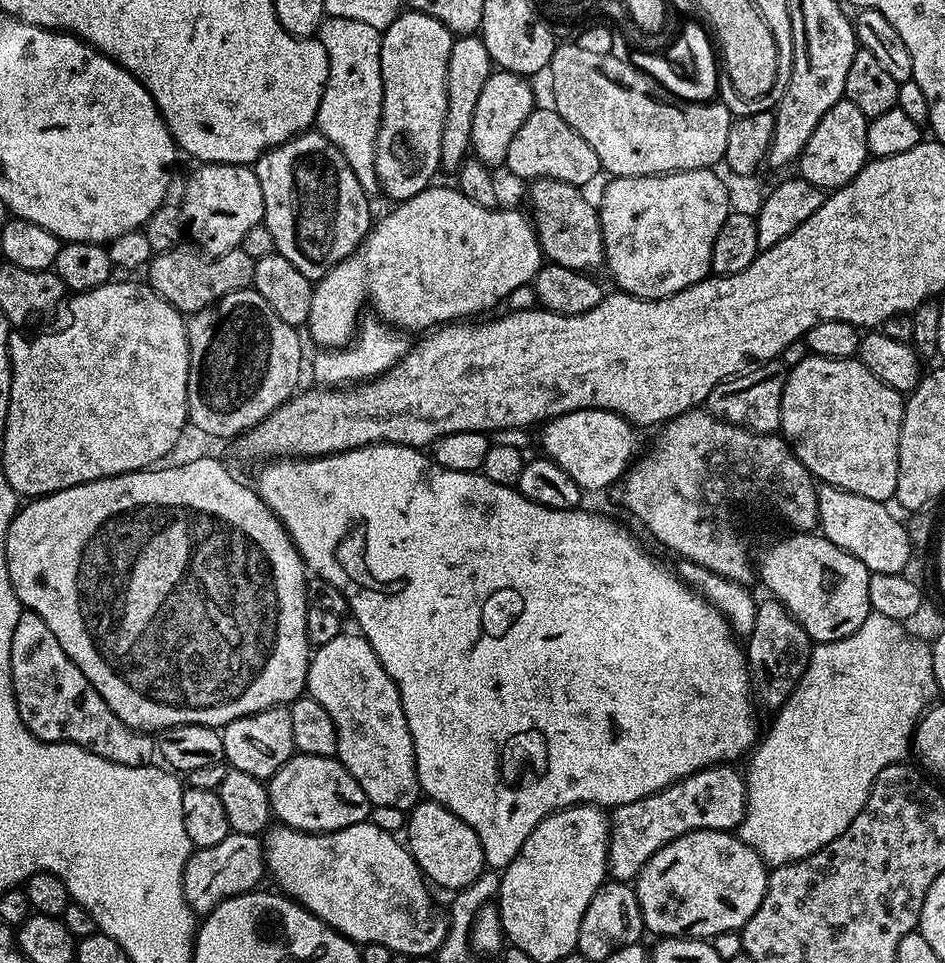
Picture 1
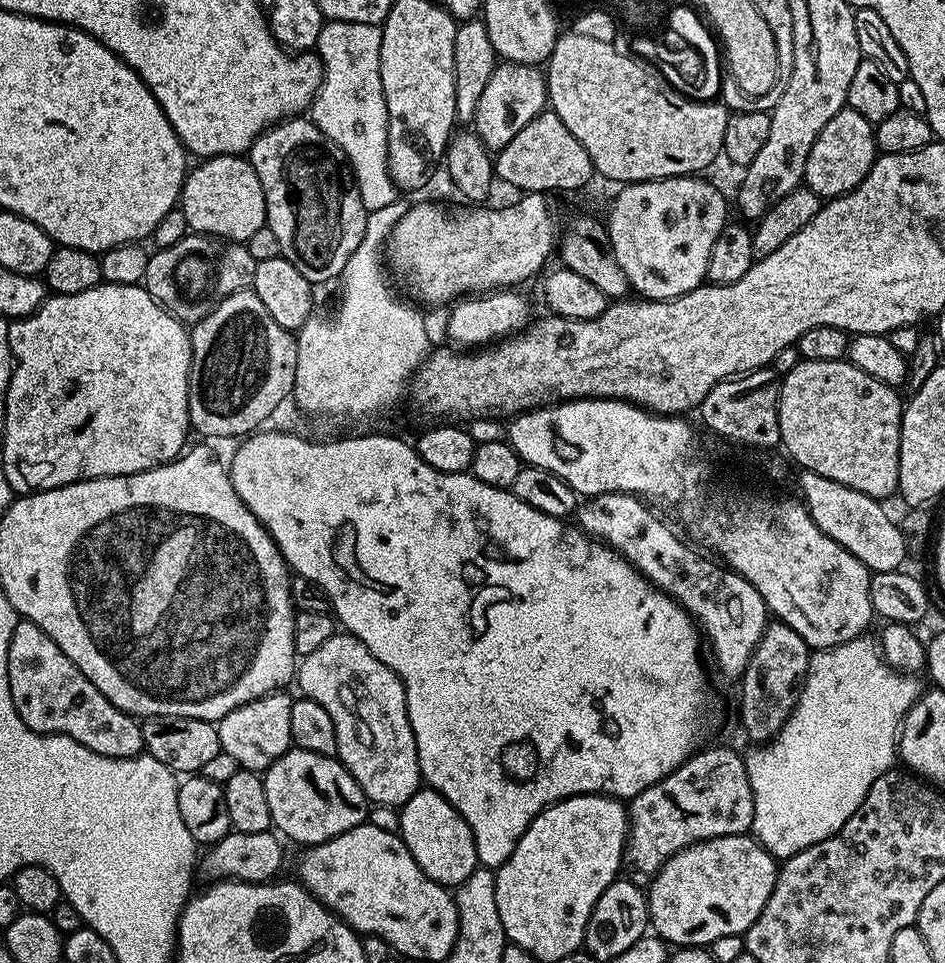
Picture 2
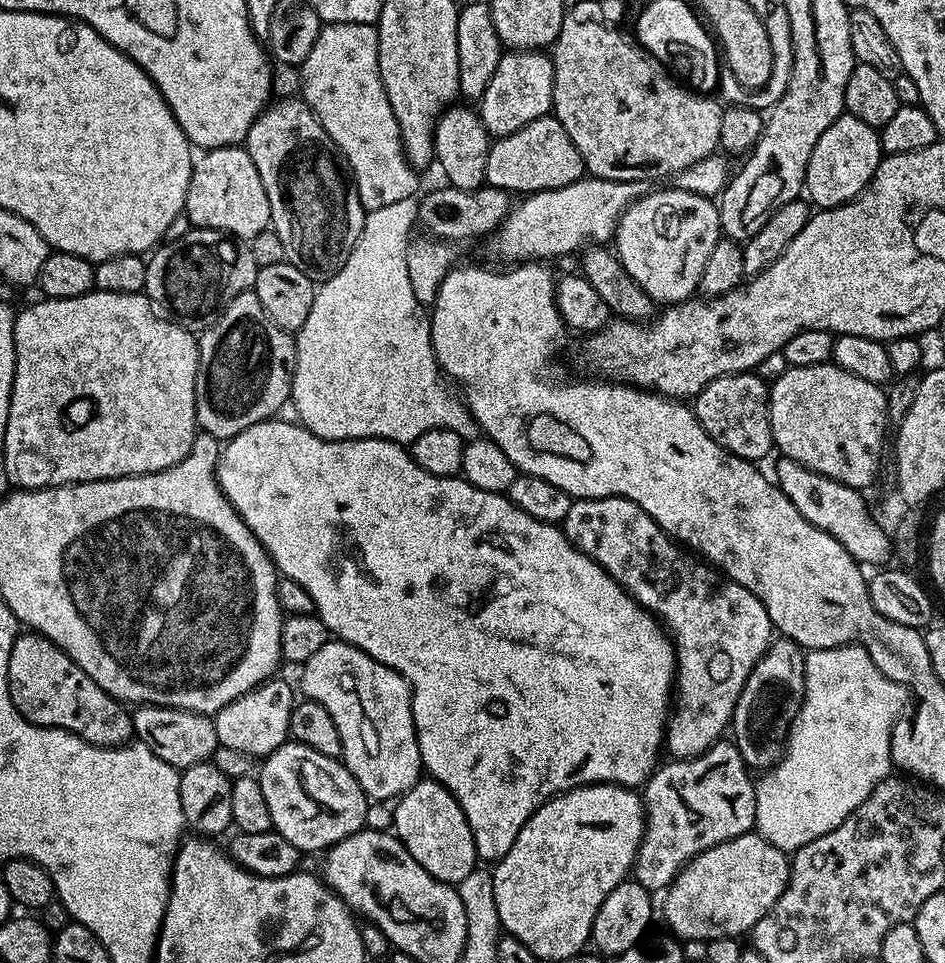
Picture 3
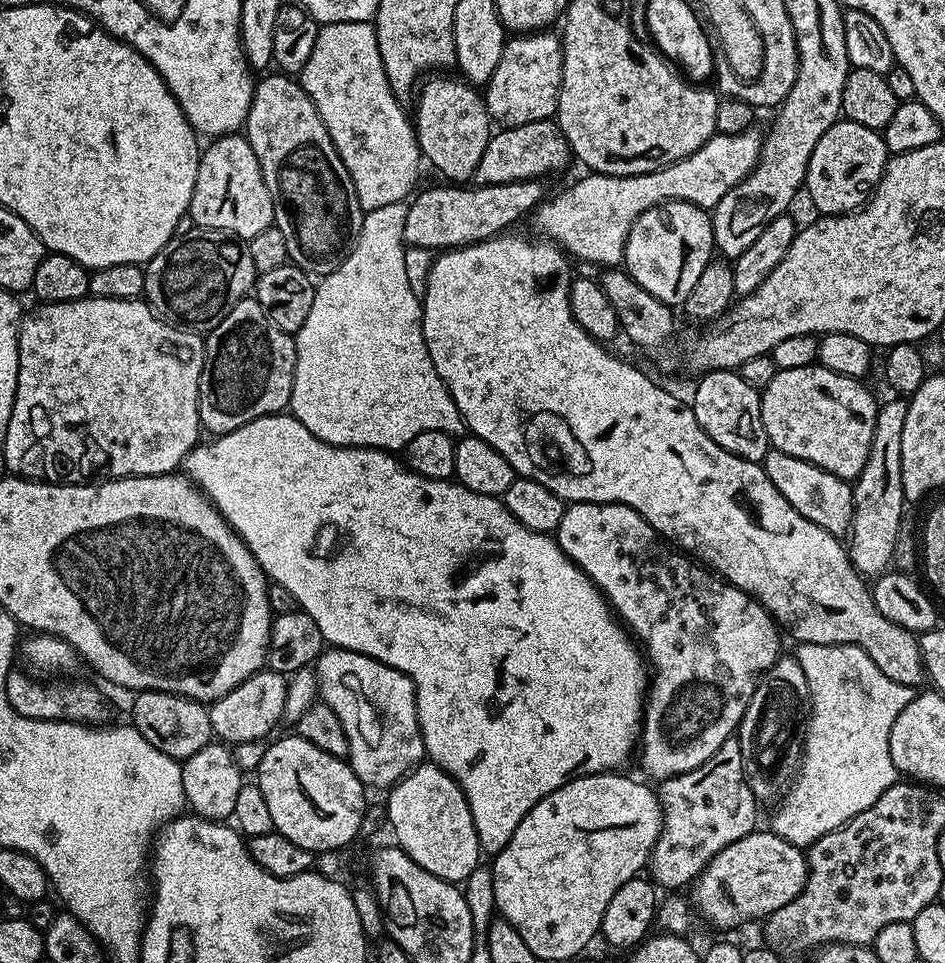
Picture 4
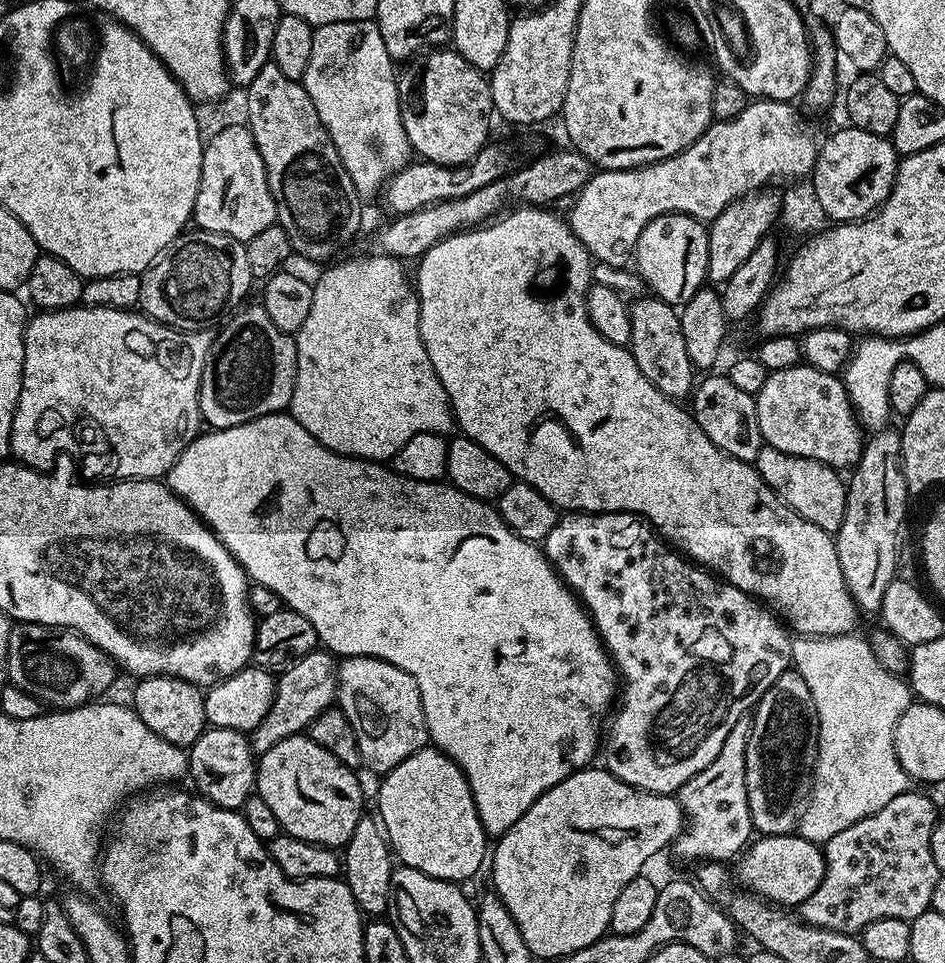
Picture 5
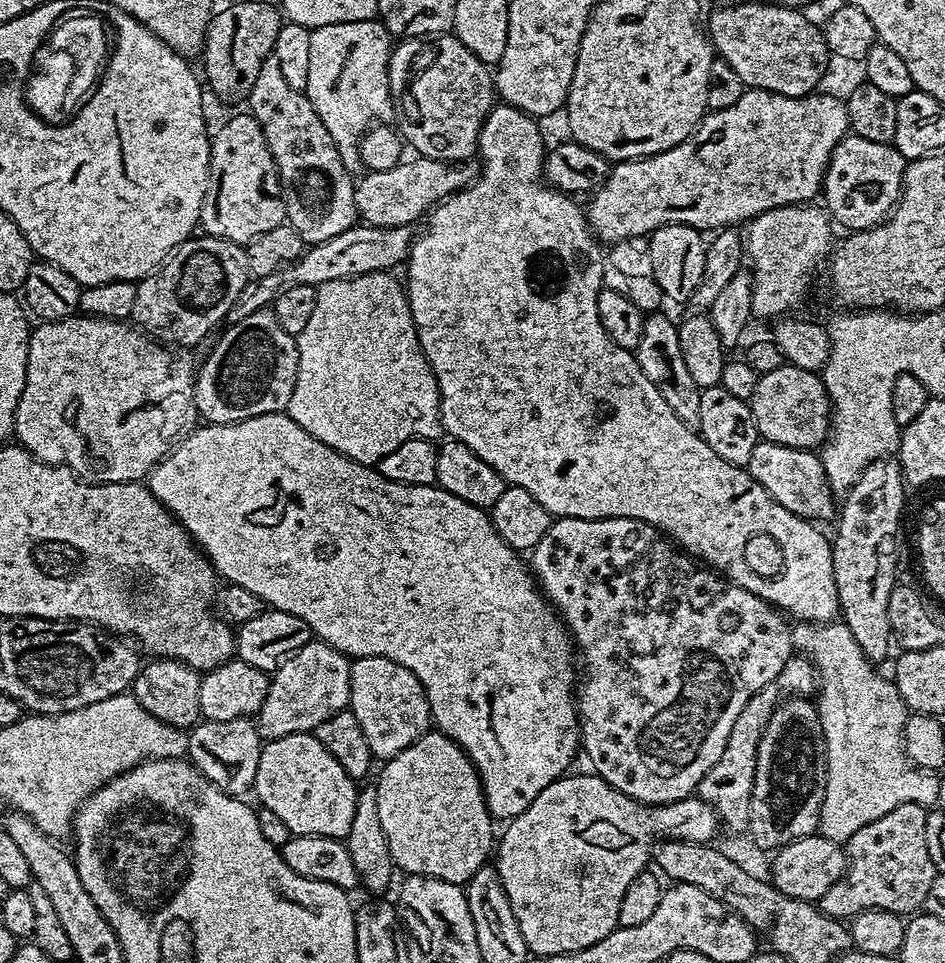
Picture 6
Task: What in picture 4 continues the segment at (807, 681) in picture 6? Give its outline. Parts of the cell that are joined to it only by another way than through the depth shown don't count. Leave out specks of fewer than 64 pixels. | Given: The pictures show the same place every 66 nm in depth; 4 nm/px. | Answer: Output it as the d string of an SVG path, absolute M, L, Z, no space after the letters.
M730 738L722 742L722 746L702 766L698 766L689 772L683 772L672 776L668 780L661 780L658 784L658 795L660 798L660 809L664 815L664 825L660 831L660 837L652 847L650 857L651 879L661 889L680 890L680 887L691 885L696 877L700 875L708 863L726 846L746 838L756 827L756 807L758 801L750 790L748 779L744 777L744 763L742 762L742 750L740 741Z

